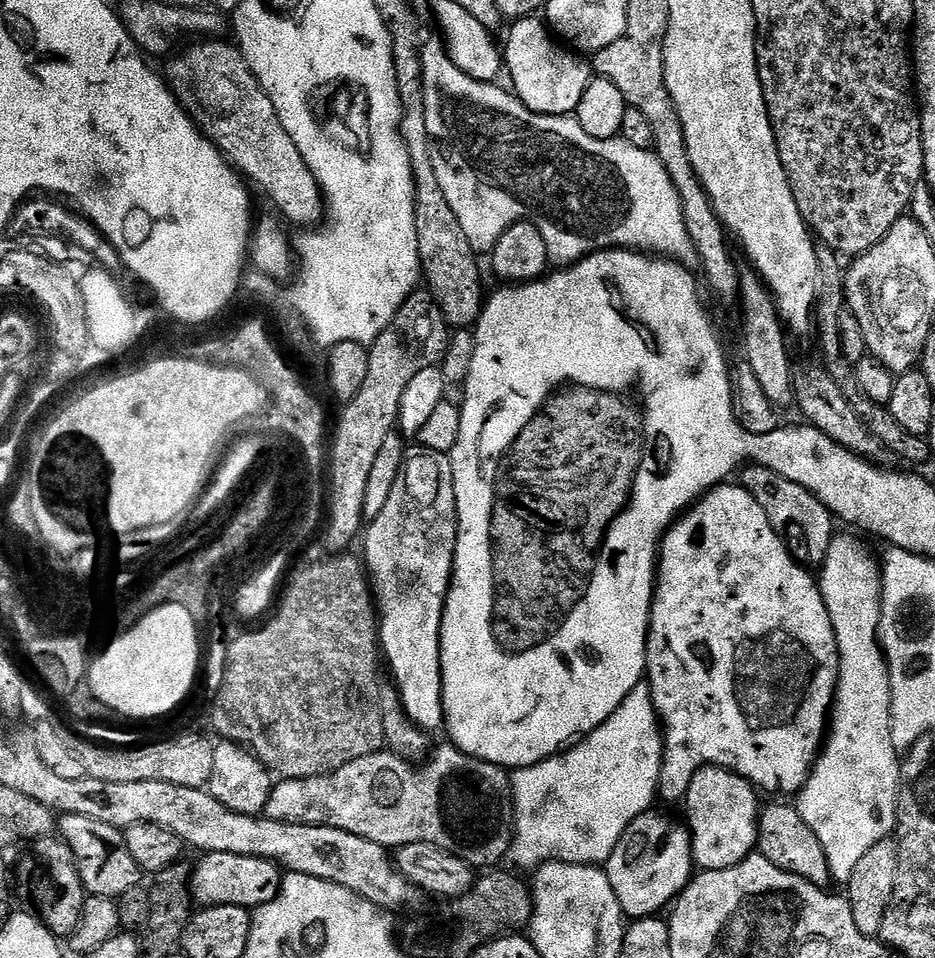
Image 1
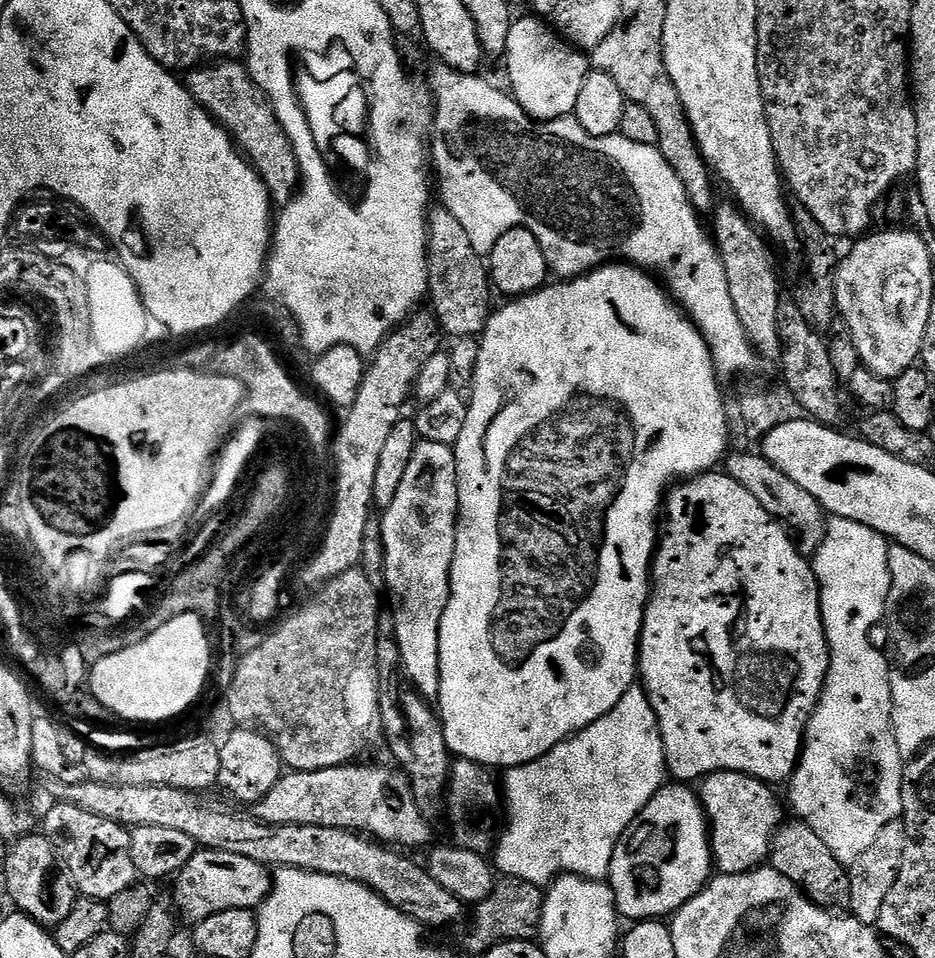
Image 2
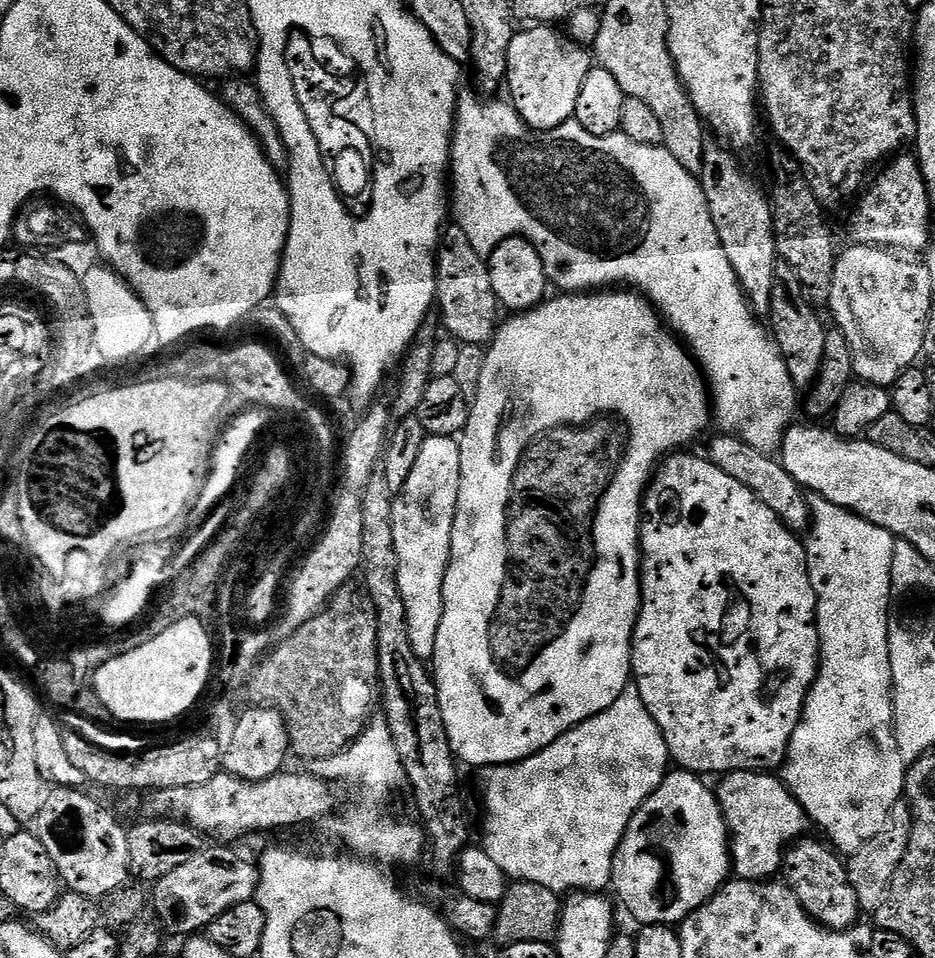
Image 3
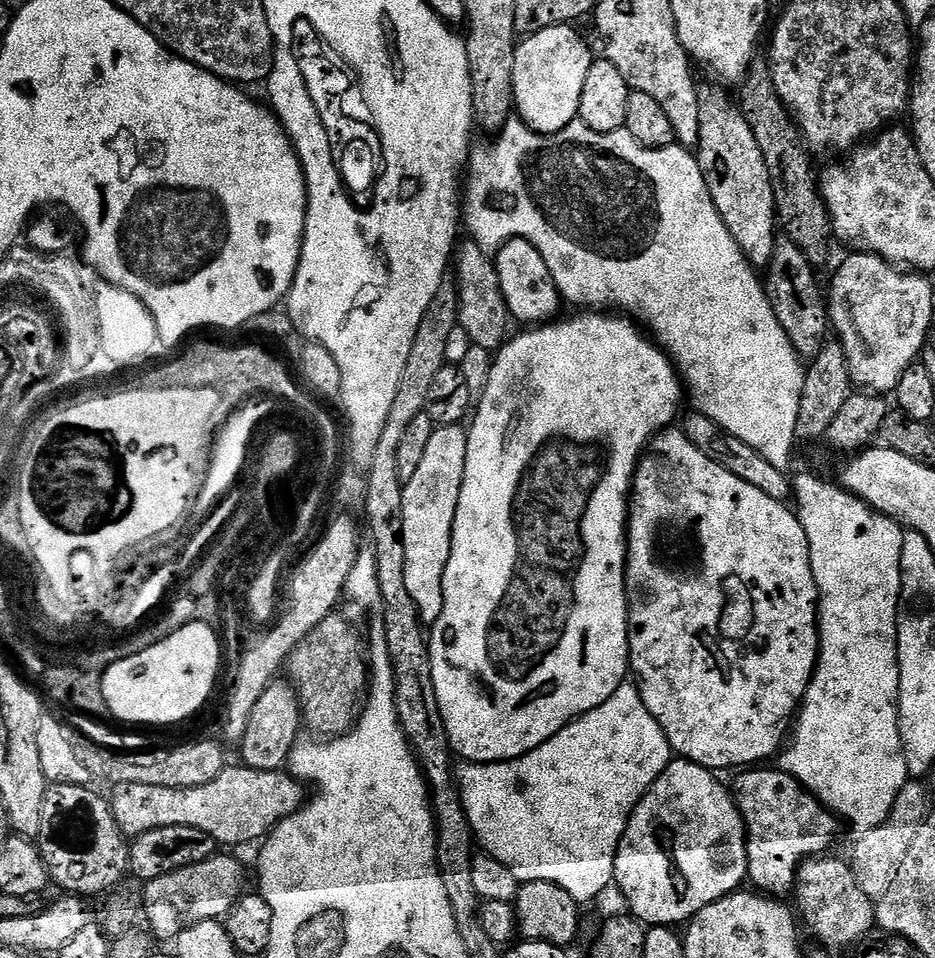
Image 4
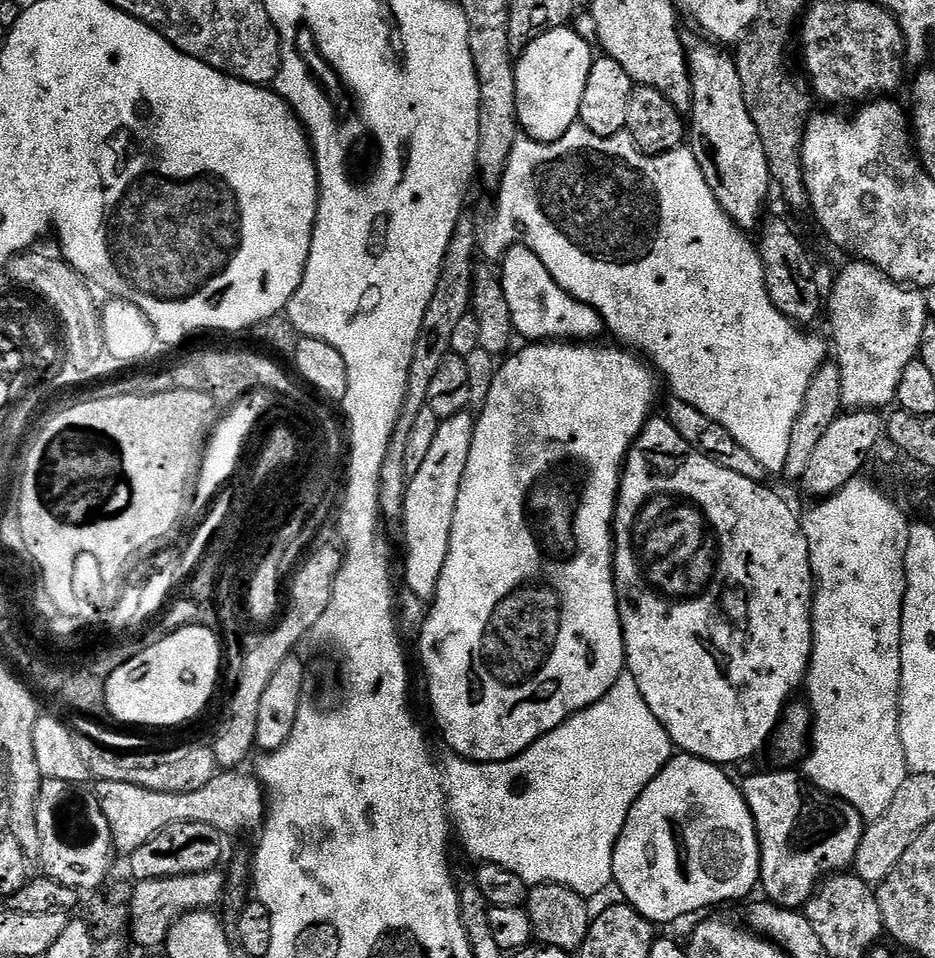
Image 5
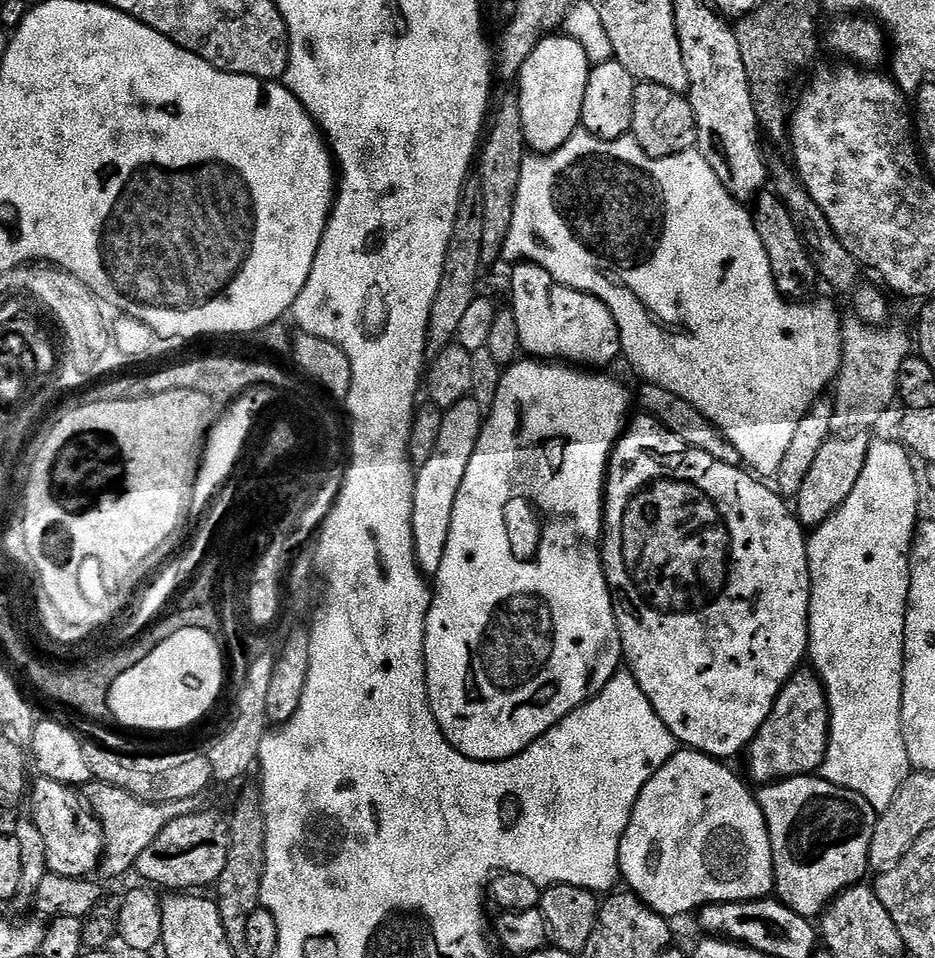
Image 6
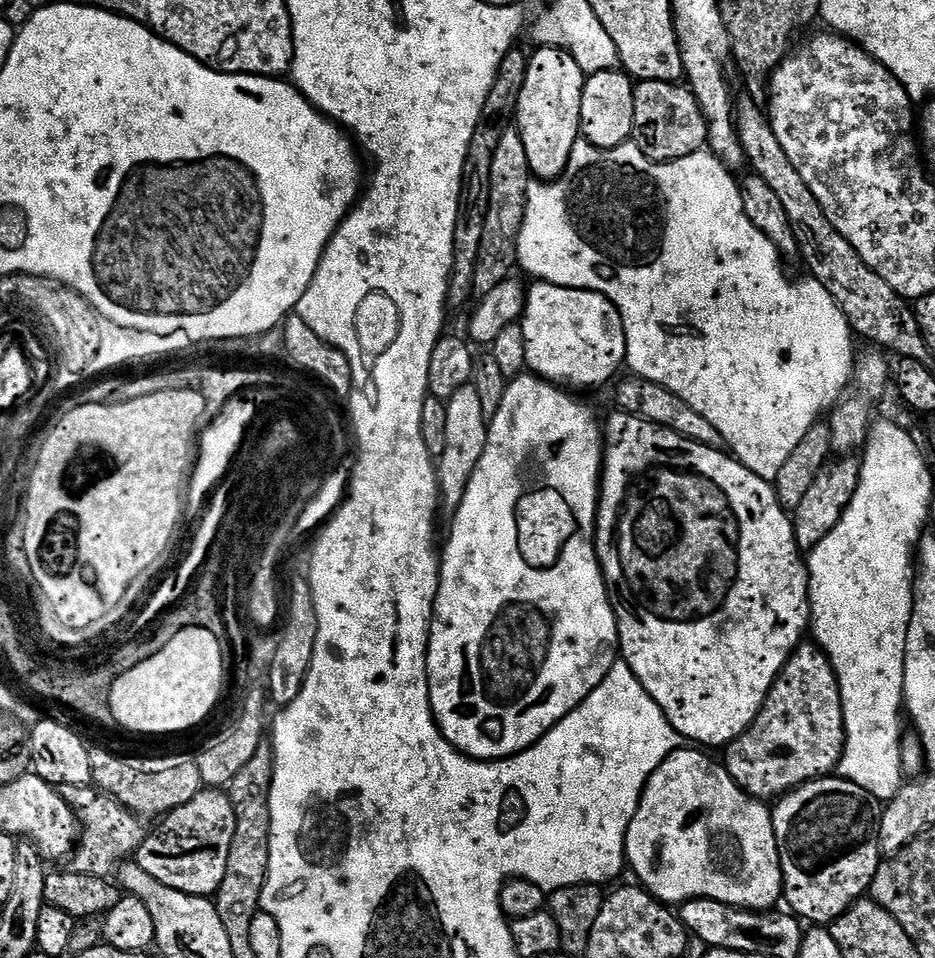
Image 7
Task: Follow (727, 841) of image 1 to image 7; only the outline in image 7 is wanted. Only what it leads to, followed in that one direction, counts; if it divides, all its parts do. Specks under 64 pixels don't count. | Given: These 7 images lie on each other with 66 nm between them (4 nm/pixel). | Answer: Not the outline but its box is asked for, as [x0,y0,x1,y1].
[771,774,882,926]

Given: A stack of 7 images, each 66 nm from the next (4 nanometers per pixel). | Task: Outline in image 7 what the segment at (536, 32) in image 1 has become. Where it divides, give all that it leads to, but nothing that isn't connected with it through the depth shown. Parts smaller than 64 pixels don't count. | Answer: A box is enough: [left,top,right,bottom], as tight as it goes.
[514,48,586,182]

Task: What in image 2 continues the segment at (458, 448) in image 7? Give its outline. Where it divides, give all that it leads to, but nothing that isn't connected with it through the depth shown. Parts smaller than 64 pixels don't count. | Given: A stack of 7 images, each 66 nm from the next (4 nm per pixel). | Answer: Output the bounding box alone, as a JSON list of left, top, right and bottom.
[380,440,460,698]

